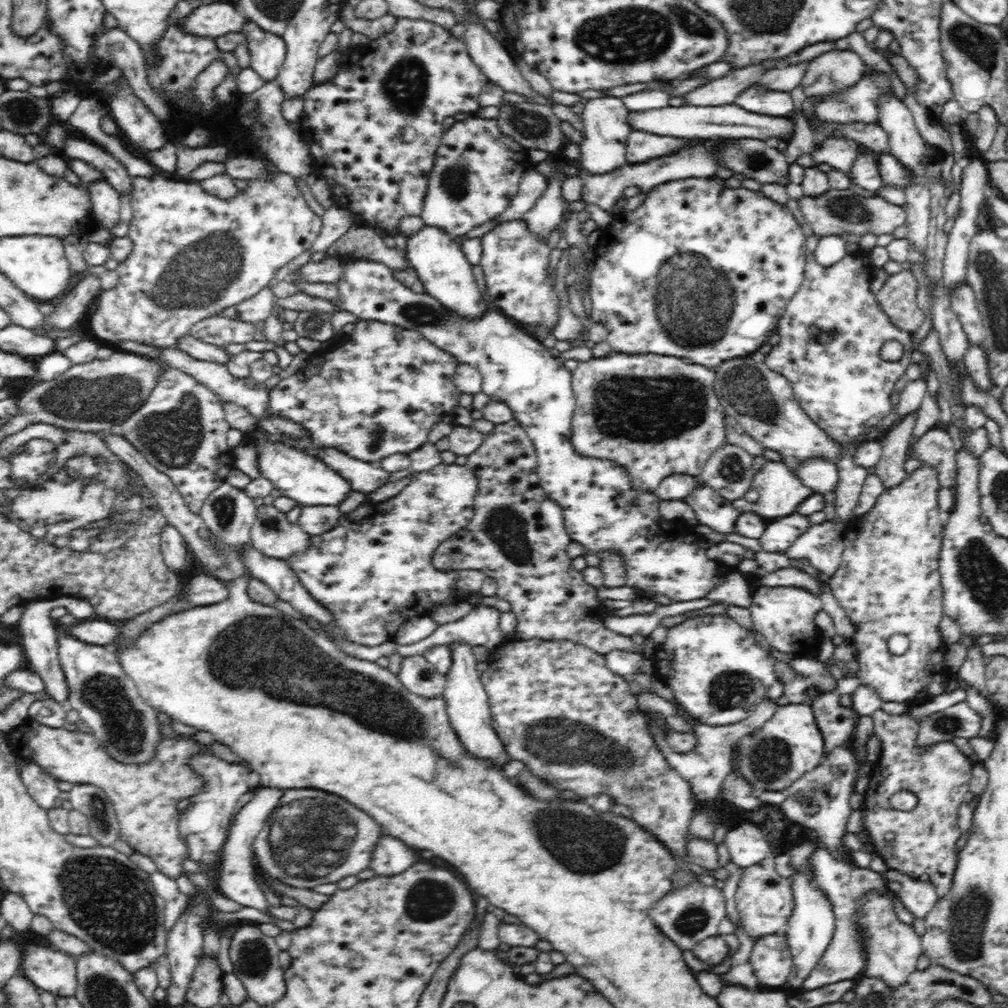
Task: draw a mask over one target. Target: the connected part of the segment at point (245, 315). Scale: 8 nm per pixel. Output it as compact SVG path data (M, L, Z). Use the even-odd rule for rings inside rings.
M264 288L258 292L256 296L242 300L236 306L230 306L226 310L222 310L220 314L223 317L228 317L240 322L254 323L264 322L266 318L272 315L272 308L274 308L275 296L271 288Z

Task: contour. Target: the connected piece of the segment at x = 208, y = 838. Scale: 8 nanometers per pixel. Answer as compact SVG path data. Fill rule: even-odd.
M210 751L200 752L194 757L189 761L189 766L196 775L202 777L202 792L188 798L191 805L184 812L180 812L178 831L180 831L180 837L186 839L188 858L205 867L210 860L218 861L233 820L232 813L238 808L240 796L250 790L249 767L229 764Z

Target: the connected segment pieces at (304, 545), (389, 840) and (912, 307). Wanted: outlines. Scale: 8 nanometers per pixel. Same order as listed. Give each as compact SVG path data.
M263 504L257 508L250 540L254 549L269 558L287 561L310 548L310 534L304 532L299 522L290 523L286 514Z
M383 833L372 852L370 868L380 876L394 876L418 862L416 854L401 839Z
M905 266L901 272L890 276L888 275L882 288L875 292L880 307L886 312L892 324L911 333L916 332L918 327L925 322L927 318L927 312L920 309L916 303L916 290L918 290L916 278L912 275L907 266Z

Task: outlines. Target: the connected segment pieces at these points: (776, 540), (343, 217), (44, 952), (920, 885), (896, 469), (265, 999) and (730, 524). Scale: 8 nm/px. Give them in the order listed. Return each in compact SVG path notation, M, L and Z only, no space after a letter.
M798 513L771 520L759 538L760 545L766 552L784 553L810 526L808 518Z
M333 203L330 208L325 209L322 216L322 230L307 251L310 251L311 254L326 252L333 242L337 241L354 226L353 221L353 215L349 210L338 208L337 204Z
M38 944L26 946L22 956L24 975L38 990L52 993L57 998L75 996L77 957Z
M888 869L882 874L887 880L900 882L901 889L896 895L914 917L925 918L937 903L938 891L930 881L918 881L898 870Z
M917 411L902 417L880 438L883 451L874 467L874 474L880 478L885 490L899 486L908 477L904 462L907 460L906 452L918 417Z
M256 923L238 927L231 938L229 956L234 965L233 974L242 982L247 997L257 1002L260 1007L274 1005L286 995L285 970L278 958L280 952L274 937L264 935Z
M703 482L698 485L698 490L694 490L683 502L692 508L700 524L722 534L734 532L740 518L732 501L722 498Z

